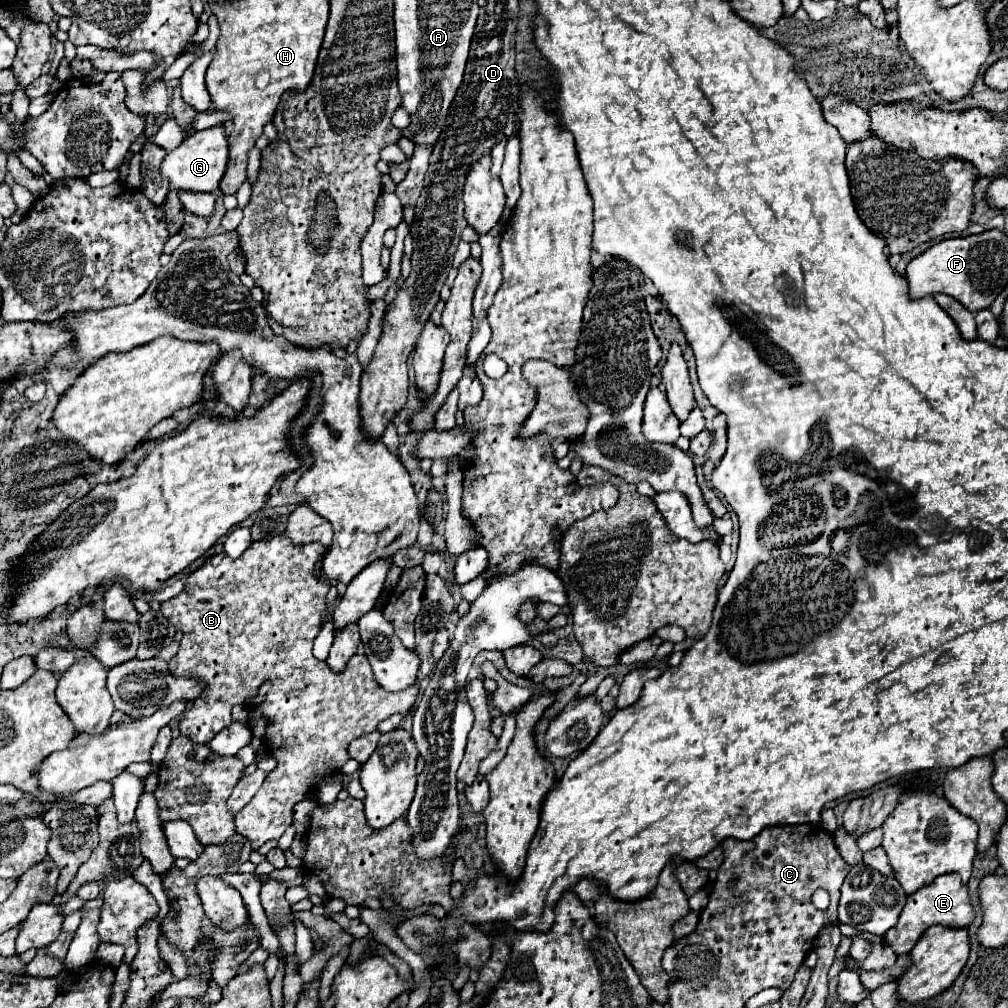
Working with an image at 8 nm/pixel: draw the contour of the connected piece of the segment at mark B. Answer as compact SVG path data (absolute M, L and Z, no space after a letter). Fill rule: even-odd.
M285 535L253 541L251 547L247 547L247 551L237 559L231 559L225 553L209 557L199 569L191 573L185 589L177 597L161 603L161 613L177 631L183 633L179 651L169 661L169 671L177 677L193 677L207 685L203 695L193 699L193 703L183 711L179 719L179 731L195 743L209 743L211 737L215 737L233 721L231 707L237 703L261 711L267 723L263 745L277 761L277 767L267 773L267 779L255 797L243 807L241 813L235 815L237 831L251 841L253 849L259 849L265 841L279 839L285 833L285 829L291 825L293 805L309 797L309 793L315 791L325 775L339 771L339 767L351 759L347 755L347 747L353 739L375 731L377 725L393 713L405 715L417 697L415 685L399 693L385 691L375 681L365 655L353 655L343 671L331 671L325 661L313 657L311 649L317 633L321 631L329 591L329 581L325 577L317 579L313 571L315 563L323 557L325 551L327 547L319 543L297 547ZM265 679L269 679L273 687L265 695L265 701L255 703L259 687Z

